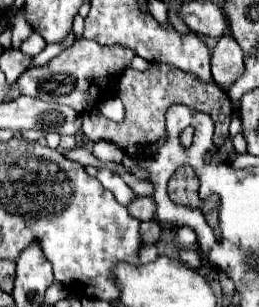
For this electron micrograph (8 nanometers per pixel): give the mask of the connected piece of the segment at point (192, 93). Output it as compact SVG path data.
M150 63L146 71L126 71L120 75L116 85L116 95L124 103L124 121L114 123L102 115L84 113L82 117L82 133L90 141L110 141L118 145L128 157L146 159L158 153L162 143L166 141L166 109L174 103L190 105L192 109L208 113L216 123L214 133L214 145L220 147L228 137L228 125L232 119L232 107L223 106L223 100L227 95L225 91L215 83L204 84L195 75L184 72L172 65L162 63Z

